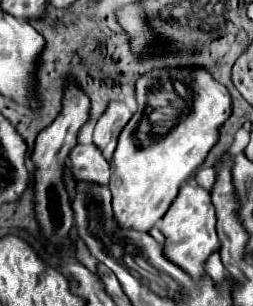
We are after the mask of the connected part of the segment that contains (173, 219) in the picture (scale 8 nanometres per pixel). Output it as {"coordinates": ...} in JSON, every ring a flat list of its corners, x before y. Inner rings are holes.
{"coordinates":[[184,184,176,200,172,202,170,210,160,220,158,228,166,236,166,244,164,244,166,258,172,264,186,270,190,278,202,280,206,276,206,268,204,268,206,260,210,258,210,254,220,250,220,240,216,234,216,212,214,212,214,204,210,202,210,192,200,186]]}

